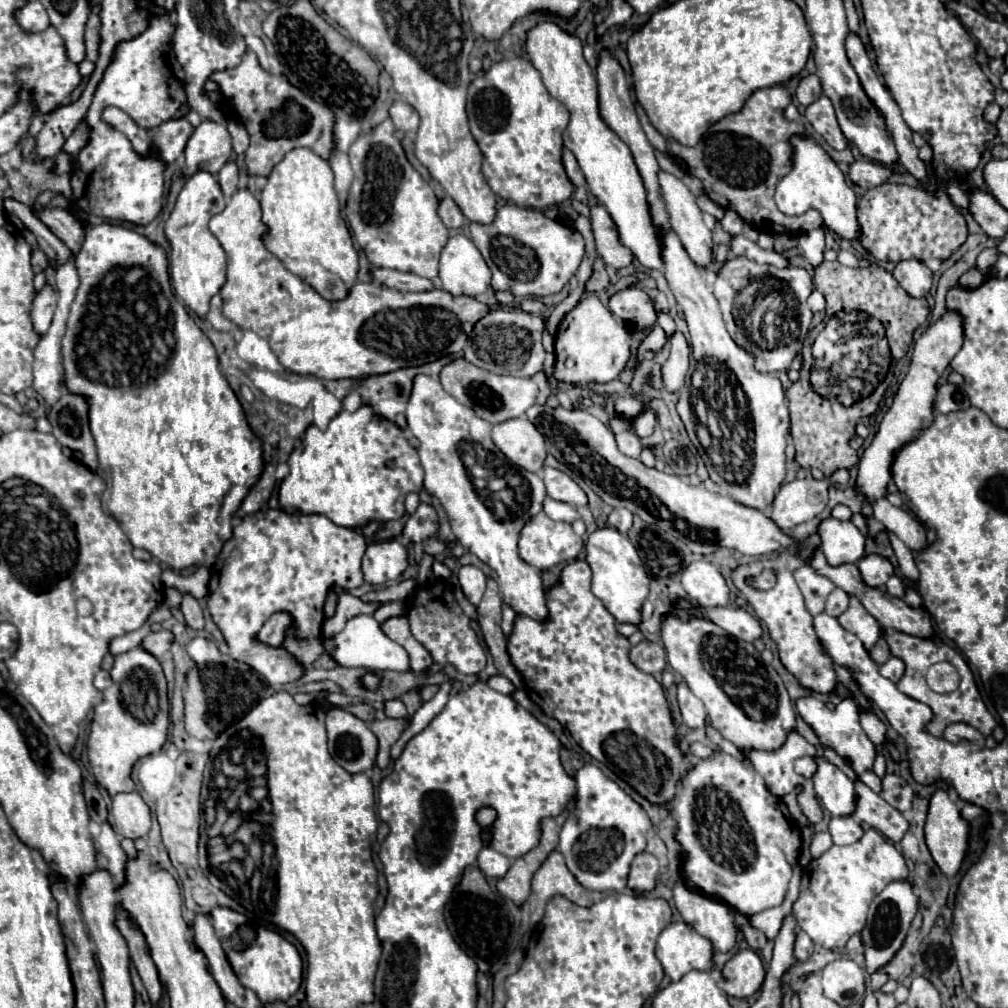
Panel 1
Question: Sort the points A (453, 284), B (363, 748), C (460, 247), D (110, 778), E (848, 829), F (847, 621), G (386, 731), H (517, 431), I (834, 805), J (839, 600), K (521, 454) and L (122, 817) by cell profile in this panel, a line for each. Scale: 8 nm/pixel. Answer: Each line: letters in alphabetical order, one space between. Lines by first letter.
A C
B
D
E
F
G
H K
I
J
L

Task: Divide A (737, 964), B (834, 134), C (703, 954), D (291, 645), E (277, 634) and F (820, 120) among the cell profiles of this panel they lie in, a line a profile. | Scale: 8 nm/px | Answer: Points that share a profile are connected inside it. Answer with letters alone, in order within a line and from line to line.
A
B F
C
D
E

